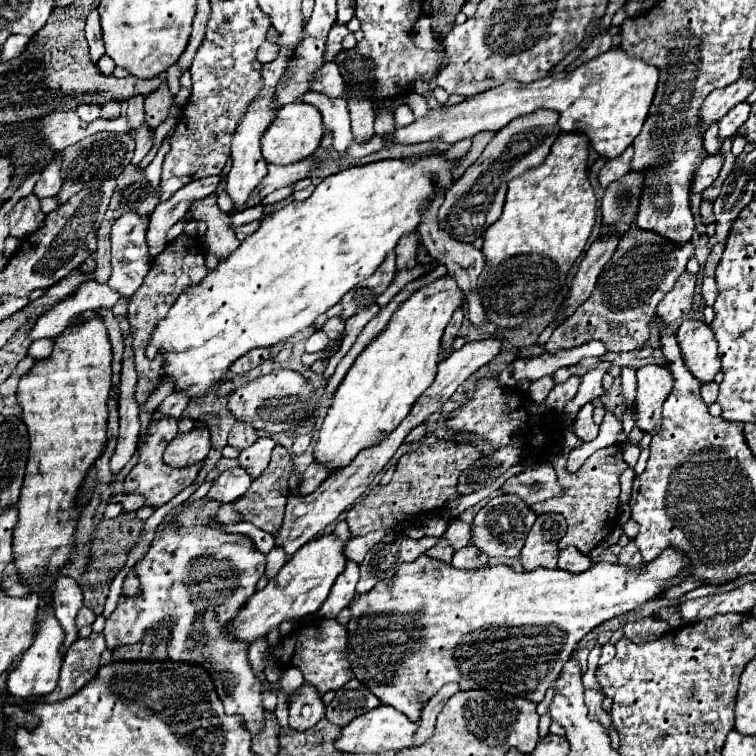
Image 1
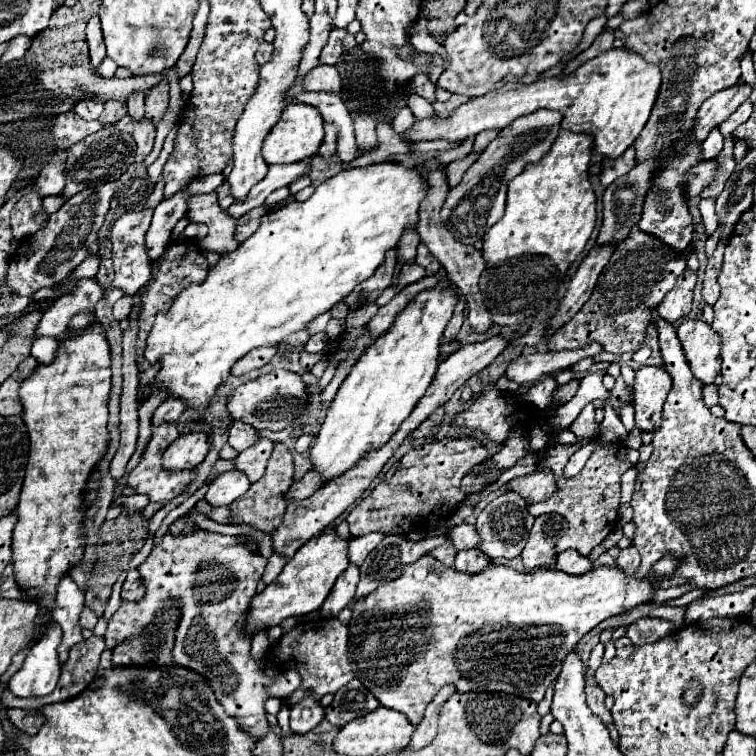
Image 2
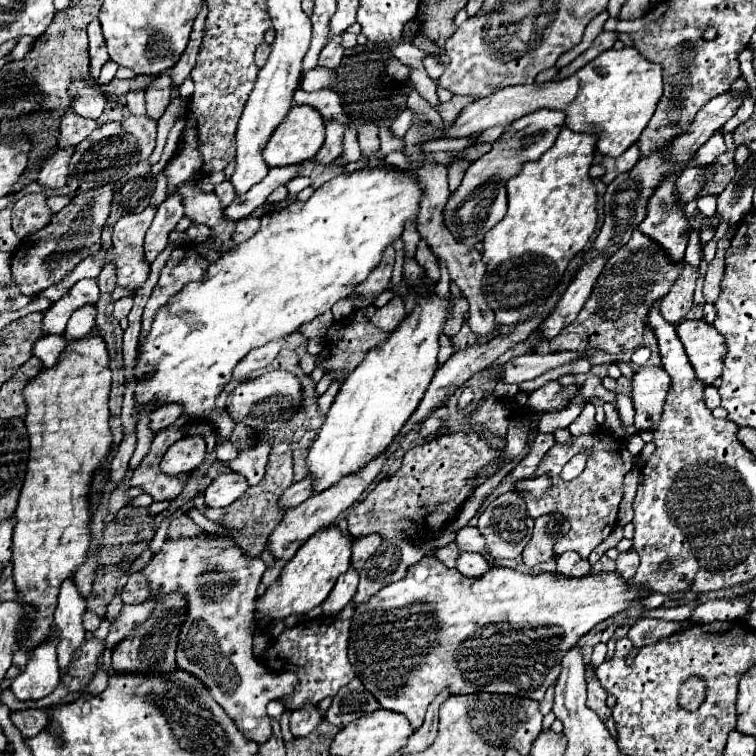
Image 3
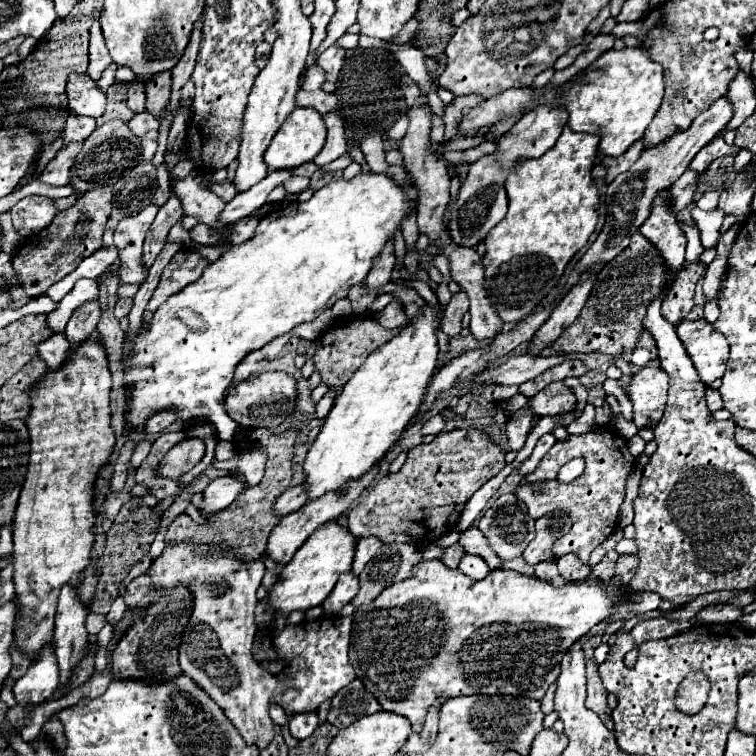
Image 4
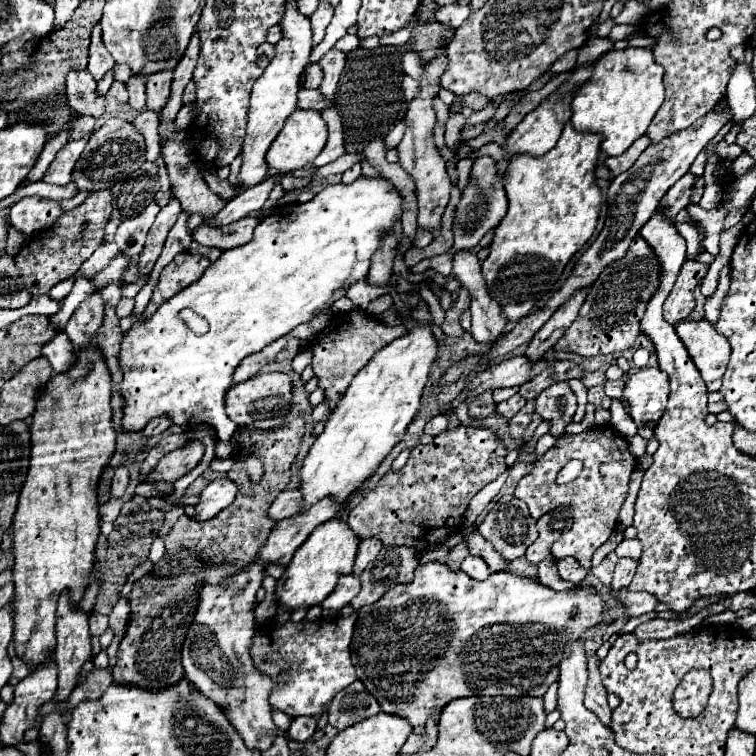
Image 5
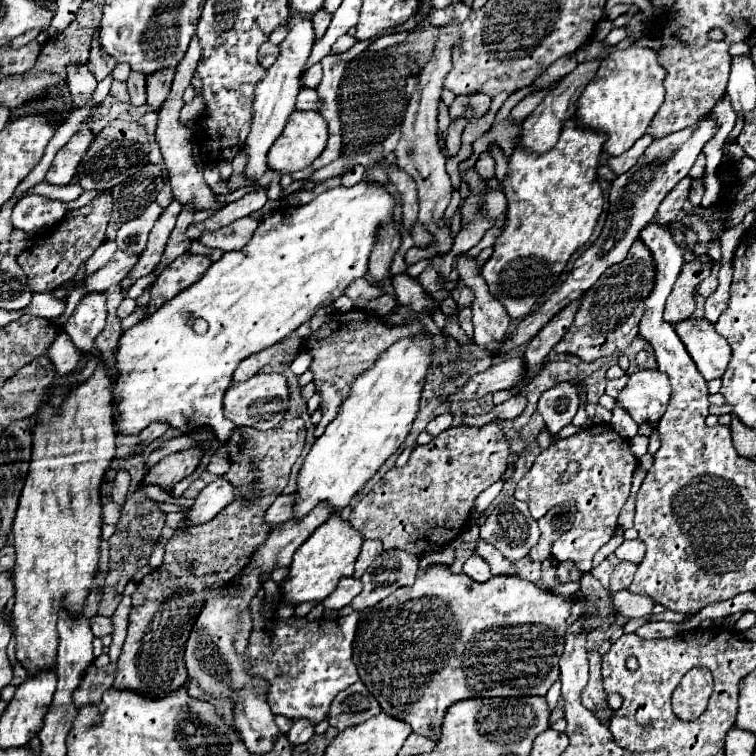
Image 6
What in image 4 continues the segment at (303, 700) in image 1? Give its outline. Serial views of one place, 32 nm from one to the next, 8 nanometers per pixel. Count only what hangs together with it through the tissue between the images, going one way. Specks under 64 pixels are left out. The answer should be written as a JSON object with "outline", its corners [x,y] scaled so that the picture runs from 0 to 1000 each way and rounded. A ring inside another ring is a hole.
{"outline":[[[397,942],[397,947],[384,947],[384,968],[392,979],[399,979],[415,968],[421,955],[418,942]]]}

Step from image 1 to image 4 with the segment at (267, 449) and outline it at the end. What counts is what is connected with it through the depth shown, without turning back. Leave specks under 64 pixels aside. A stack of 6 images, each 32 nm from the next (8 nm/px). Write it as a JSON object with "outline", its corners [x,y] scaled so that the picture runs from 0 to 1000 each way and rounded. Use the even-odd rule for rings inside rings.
{"outline":[[[328,593],[328,598],[317,598],[312,606],[299,611],[283,608],[283,616],[302,624],[315,622],[328,640],[341,640],[349,630],[349,593]]]}

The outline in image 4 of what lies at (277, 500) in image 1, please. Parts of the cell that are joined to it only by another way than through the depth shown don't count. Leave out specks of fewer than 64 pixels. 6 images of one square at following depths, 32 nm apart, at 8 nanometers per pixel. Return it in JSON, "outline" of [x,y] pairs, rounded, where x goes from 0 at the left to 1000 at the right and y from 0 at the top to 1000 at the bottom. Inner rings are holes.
{"outline":[[[349,566],[331,569],[325,590],[336,590],[336,587],[349,590],[354,598],[352,627],[349,627],[347,638],[341,643],[328,643],[302,672],[296,672],[291,677],[291,683],[286,688],[280,688],[280,698],[262,696],[262,704],[251,704],[251,690],[228,690],[220,704],[220,720],[243,717],[243,714],[249,714],[249,717],[296,717],[323,741],[344,738],[349,733],[349,720],[354,714],[354,706],[370,690],[370,683],[365,683],[365,677],[362,677],[362,664],[381,646],[381,622],[386,622],[389,585],[392,585],[389,569],[373,571],[373,574],[360,574]]]}

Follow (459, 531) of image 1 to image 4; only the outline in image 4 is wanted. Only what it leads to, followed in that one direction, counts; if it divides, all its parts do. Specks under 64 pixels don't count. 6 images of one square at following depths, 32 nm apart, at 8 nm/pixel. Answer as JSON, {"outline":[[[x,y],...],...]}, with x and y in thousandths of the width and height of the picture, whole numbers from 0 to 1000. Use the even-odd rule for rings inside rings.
{"outline":[[[622,696],[619,701],[614,701],[614,704],[608,706],[606,720],[608,720],[619,733],[632,733],[632,735],[638,735],[638,738],[643,741],[643,746],[648,749],[648,754],[661,751],[661,741],[659,741],[659,735],[648,728],[643,712],[638,709],[638,704],[635,704],[632,698]]]}

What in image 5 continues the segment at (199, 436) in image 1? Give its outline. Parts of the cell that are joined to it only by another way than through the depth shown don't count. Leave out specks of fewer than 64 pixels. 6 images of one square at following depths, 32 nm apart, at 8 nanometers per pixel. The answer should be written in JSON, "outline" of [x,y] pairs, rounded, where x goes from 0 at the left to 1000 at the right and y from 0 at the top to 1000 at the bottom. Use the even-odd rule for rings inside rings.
{"outline":[[[251,582],[241,593],[222,598],[222,603],[217,603],[201,622],[198,635],[204,632],[204,635],[230,638],[246,624],[251,624],[267,608],[267,603],[270,603],[270,587],[265,582]]]}

